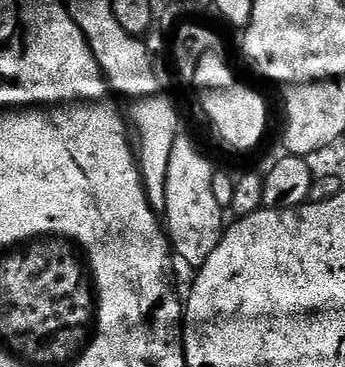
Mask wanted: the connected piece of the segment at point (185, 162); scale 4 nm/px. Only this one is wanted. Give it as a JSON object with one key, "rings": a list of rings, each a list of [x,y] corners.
{"rings":[[[182,134],[175,139],[166,176],[164,226],[175,257],[191,269],[202,268],[213,256],[226,230],[224,209],[218,206],[213,192],[215,169],[198,152],[193,142]]]}

